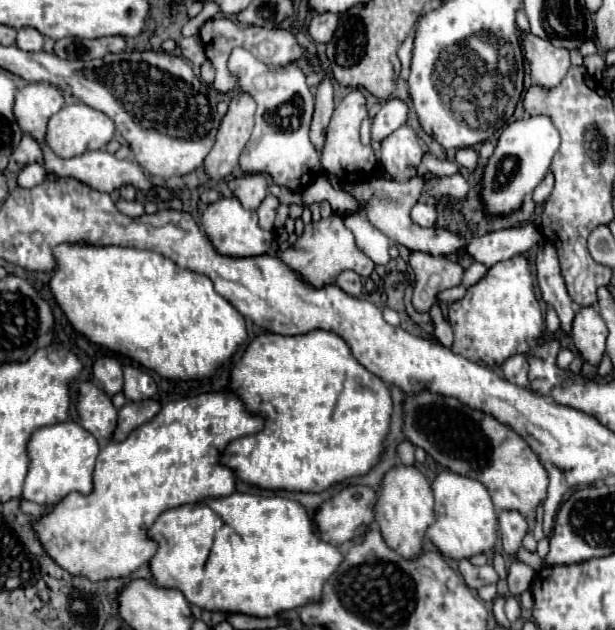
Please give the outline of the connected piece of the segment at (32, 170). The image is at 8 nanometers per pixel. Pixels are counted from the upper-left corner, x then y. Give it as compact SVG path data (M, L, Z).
M33 163L33 165L29 165L29 167L25 167L21 173L19 173L19 179L17 179L17 183L21 185L21 187L25 187L25 189L29 189L29 187L35 187L35 185L39 185L43 179L45 179L45 169L39 165L39 163Z

